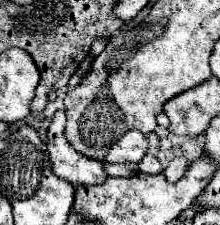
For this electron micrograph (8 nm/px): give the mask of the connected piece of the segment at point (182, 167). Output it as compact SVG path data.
M177 157L177 159L173 159L171 163L169 163L169 167L163 171L163 175L165 175L165 179L169 181L169 183L175 183L175 181L179 181L183 175L185 175L185 171L187 171L187 163L185 163L185 159L183 157Z

